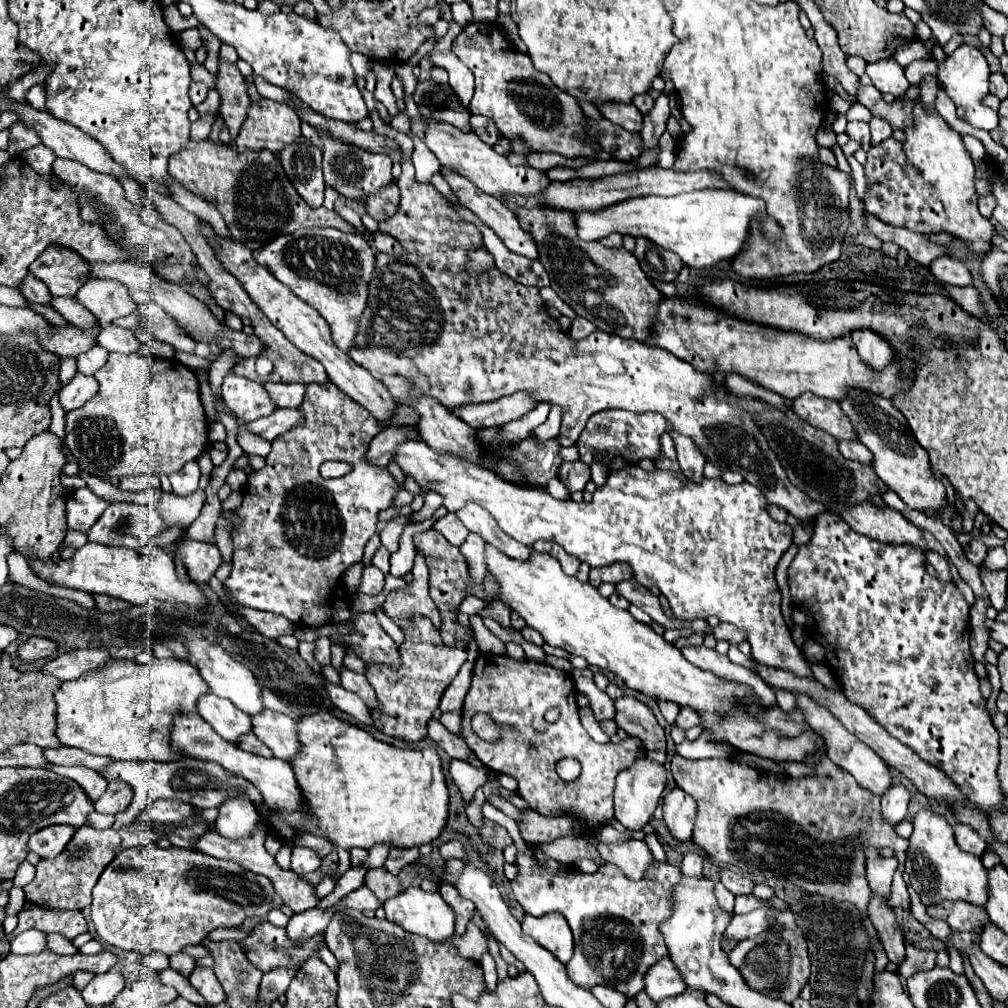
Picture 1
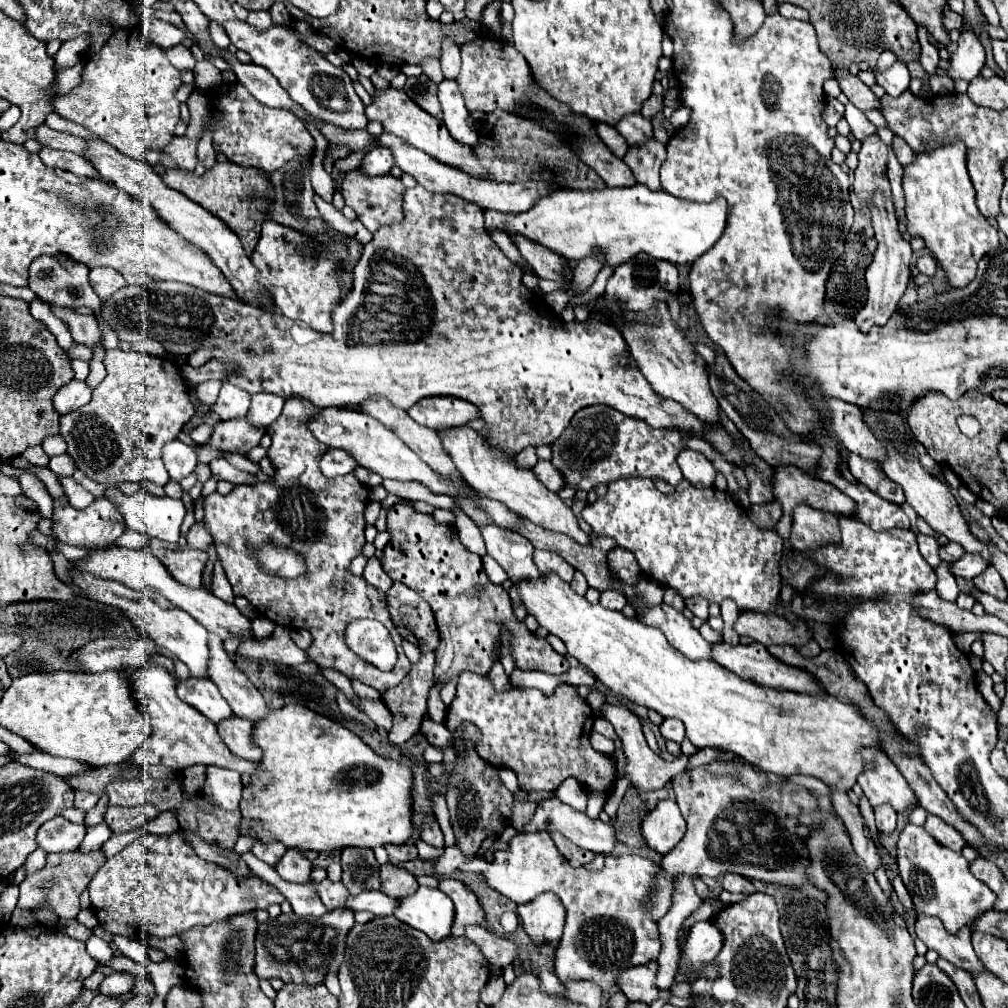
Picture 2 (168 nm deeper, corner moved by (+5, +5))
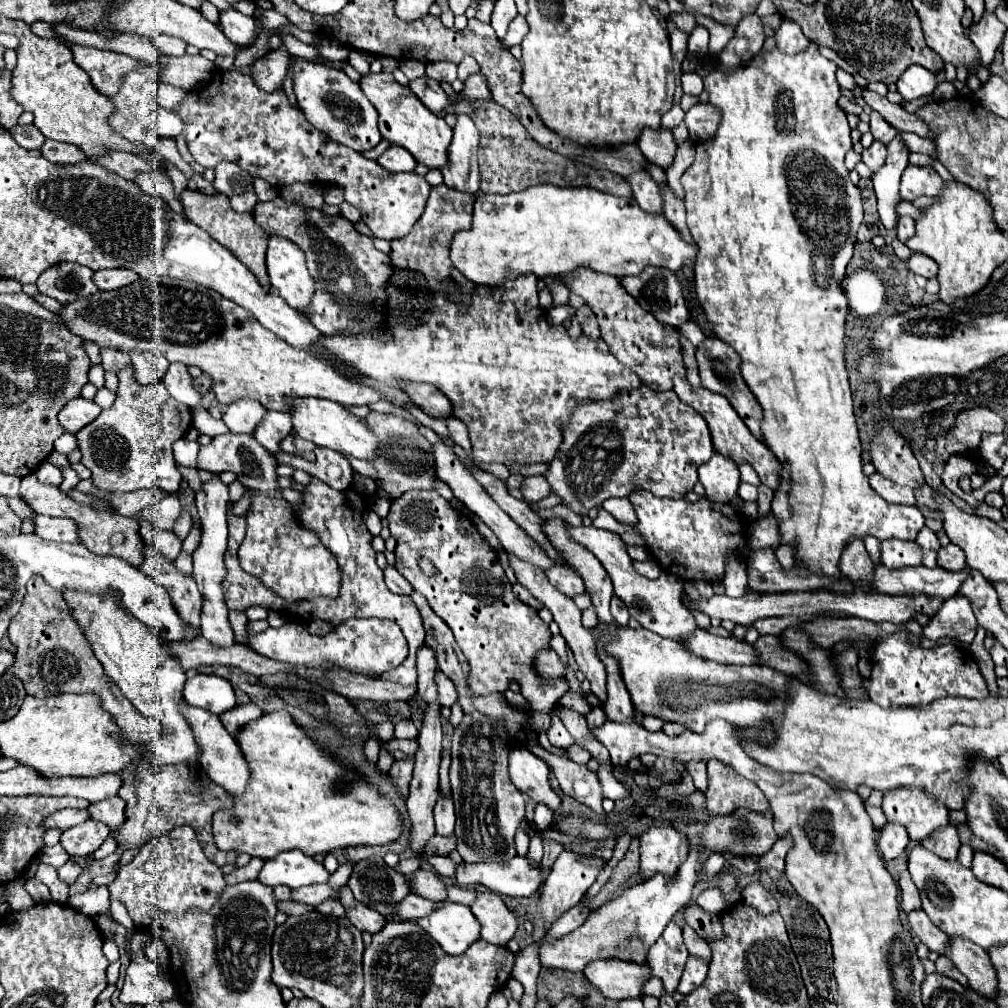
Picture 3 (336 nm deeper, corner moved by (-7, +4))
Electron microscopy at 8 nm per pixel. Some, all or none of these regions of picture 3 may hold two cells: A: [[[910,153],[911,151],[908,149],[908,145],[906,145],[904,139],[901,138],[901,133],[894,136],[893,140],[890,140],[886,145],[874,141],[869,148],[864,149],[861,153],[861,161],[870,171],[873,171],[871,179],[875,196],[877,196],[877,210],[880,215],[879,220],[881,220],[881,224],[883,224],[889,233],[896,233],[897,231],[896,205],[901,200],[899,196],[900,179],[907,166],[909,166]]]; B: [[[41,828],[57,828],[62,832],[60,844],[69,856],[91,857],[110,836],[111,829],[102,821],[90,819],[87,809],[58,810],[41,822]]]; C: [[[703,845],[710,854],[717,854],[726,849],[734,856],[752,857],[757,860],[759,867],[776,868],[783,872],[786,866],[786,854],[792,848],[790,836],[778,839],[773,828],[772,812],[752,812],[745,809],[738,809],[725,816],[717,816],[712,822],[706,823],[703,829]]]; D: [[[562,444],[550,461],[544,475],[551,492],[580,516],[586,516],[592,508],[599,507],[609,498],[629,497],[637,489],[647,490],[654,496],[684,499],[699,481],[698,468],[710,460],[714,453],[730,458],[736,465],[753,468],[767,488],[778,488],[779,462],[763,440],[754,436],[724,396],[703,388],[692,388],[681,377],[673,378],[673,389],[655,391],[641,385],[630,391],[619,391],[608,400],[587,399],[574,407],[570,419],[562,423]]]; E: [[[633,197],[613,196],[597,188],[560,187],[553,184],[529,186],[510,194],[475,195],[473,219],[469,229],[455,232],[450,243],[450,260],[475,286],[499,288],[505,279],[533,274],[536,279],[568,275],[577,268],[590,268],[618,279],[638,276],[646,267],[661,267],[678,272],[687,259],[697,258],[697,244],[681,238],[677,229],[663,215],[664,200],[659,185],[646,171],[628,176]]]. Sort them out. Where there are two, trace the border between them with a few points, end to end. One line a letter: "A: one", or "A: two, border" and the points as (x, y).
A: two, border (885, 145), (885, 160), (873, 172)
B: two, border (89, 819), (69, 827), (62, 833)
C: two, border (779, 839), (768, 850), (756, 859)
D: two, border (673, 389), (682, 401), (693, 407), (703, 417), (715, 452)
E: two, border (634, 197), (644, 211), (652, 214), (662, 214)

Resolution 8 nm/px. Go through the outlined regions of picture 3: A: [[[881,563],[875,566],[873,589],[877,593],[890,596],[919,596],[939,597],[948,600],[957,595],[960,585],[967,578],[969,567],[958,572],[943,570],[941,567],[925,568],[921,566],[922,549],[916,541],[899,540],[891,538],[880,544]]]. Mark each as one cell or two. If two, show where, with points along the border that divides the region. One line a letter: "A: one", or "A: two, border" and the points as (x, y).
A: two, border (881, 563), (891, 568), (920, 565)

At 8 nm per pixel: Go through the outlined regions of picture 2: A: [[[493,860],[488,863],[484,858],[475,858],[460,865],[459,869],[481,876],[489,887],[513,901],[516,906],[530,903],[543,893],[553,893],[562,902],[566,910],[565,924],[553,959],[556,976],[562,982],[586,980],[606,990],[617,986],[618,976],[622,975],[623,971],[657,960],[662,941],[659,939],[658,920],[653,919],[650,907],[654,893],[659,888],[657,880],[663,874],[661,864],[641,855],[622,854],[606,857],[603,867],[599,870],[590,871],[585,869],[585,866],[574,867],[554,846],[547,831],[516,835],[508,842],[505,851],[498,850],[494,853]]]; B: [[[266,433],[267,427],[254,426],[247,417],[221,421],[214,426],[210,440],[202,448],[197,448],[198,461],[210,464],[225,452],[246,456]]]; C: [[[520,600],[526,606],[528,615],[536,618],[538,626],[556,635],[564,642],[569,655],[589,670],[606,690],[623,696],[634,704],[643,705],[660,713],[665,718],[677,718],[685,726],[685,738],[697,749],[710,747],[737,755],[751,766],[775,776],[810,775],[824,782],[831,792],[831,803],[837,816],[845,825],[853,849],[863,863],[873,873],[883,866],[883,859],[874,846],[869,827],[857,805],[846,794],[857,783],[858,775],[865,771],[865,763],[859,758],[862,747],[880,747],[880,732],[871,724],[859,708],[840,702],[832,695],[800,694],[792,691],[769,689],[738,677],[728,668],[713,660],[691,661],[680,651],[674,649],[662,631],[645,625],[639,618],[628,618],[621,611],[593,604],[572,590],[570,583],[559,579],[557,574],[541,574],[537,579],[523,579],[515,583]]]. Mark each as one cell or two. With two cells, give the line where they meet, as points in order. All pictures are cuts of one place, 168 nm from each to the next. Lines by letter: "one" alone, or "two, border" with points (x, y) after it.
A: one
B: one
C: one

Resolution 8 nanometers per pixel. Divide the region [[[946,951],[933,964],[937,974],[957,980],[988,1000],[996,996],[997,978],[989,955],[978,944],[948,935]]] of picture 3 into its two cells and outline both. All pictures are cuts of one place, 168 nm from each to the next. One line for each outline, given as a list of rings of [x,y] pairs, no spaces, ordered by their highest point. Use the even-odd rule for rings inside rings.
[[[948,935],[946,951],[943,955],[954,963],[961,974],[966,976],[969,988],[988,1000],[996,996],[997,978],[990,963],[989,955],[978,944]]]
[[[946,955],[938,956],[938,960],[936,960],[933,964],[937,974],[947,976],[947,978],[952,980],[957,980],[960,984],[962,984],[962,986],[969,987],[966,976],[961,974],[958,968],[954,967],[954,963],[950,961],[949,958],[946,958]]]

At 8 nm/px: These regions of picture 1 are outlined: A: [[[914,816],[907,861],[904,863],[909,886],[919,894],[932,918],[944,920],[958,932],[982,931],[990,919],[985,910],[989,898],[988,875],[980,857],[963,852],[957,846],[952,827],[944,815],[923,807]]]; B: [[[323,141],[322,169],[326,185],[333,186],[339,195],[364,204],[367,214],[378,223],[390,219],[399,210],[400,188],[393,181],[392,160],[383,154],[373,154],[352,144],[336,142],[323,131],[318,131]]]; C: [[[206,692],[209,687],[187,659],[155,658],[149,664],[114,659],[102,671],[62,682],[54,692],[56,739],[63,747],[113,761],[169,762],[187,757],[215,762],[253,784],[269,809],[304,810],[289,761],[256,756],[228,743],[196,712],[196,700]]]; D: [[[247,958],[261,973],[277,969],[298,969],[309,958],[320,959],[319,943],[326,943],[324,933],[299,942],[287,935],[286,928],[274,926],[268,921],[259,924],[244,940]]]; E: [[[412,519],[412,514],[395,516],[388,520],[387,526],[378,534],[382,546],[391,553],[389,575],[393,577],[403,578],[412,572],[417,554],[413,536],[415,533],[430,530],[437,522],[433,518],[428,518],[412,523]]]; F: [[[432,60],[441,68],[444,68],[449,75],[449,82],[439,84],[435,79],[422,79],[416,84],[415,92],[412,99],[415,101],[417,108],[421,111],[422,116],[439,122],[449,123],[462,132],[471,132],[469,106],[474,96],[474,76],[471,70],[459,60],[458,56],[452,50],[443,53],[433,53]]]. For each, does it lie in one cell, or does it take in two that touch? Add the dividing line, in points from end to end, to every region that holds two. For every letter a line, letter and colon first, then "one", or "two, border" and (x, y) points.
A: two, border (984, 907), (968, 903), (964, 900), (956, 900), (954, 902), (940, 902), (927, 909)
B: two, border (392, 181), (368, 195), (363, 200), (363, 203)
C: two, border (195, 711), (183, 708), (178, 710), (172, 718), (169, 744), (170, 748), (181, 757)
D: one
E: two, border (411, 523), (409, 522), (401, 530), (398, 548), (391, 553)
F: two, border (448, 83), (458, 101), (467, 109)

